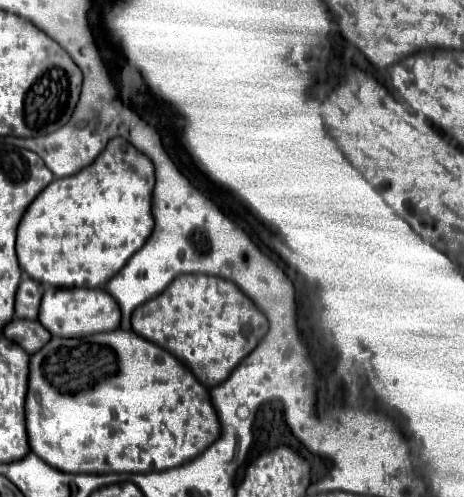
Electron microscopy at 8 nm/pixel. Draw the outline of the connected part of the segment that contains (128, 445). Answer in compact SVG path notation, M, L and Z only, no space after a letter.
M114 329L108 333L94 333L88 337L74 337L74 339L52 337L40 351L36 351L36 355L30 355L30 377L28 377L28 393L26 393L26 431L28 431L30 451L36 453L54 469L60 469L64 473L126 473L126 471L146 473L146 471L172 469L198 457L208 445L216 441L220 433L220 423L212 407L208 389L194 379L192 371L184 363L174 359L174 355L170 355L162 347L156 347L154 343L136 335L134 331Z

